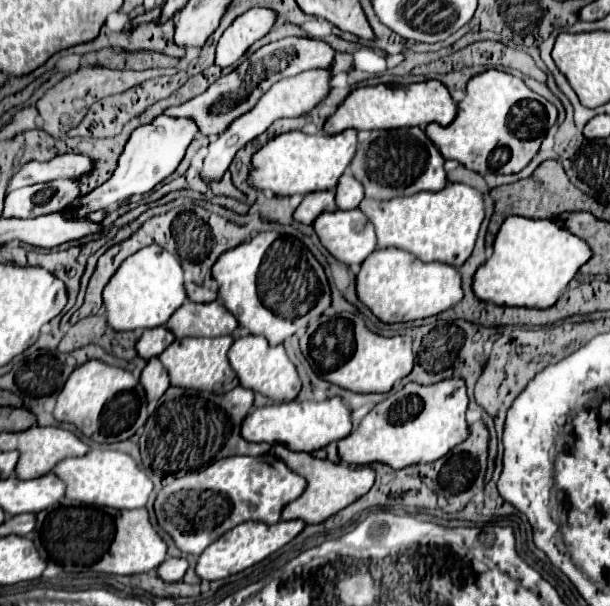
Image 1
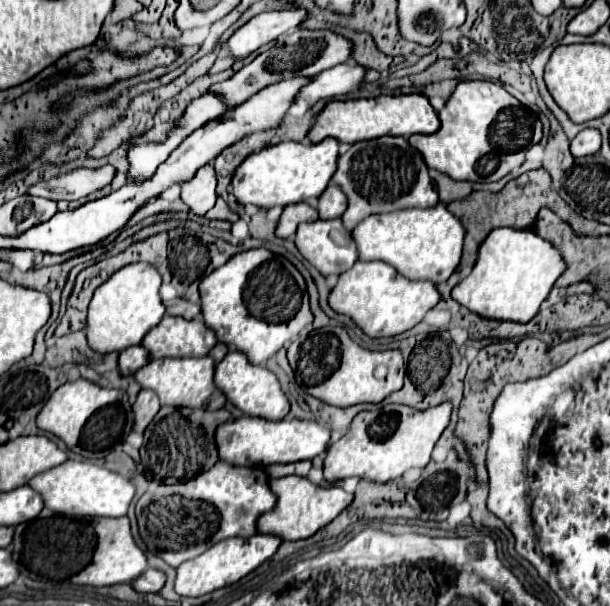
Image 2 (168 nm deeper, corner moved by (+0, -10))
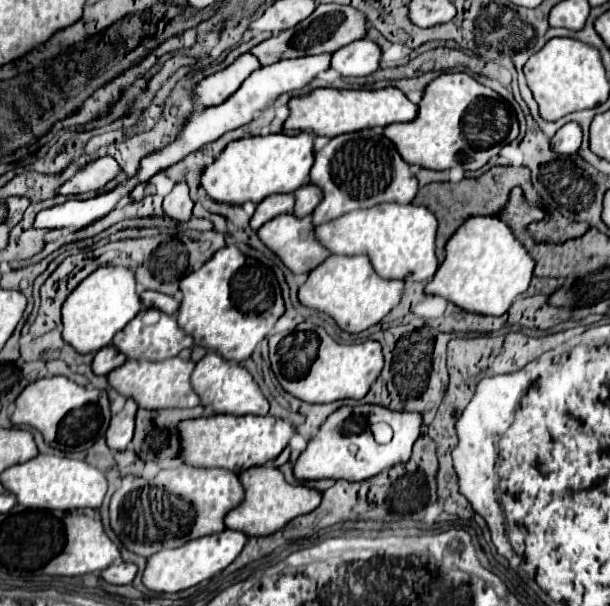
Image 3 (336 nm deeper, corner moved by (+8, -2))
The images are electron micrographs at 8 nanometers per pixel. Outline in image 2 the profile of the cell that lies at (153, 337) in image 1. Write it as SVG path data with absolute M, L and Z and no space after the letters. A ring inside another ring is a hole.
M142 344L130 346L130 350L122 350L120 352L120 372L124 376L136 374L148 362L150 362L150 354L148 354L148 350Z

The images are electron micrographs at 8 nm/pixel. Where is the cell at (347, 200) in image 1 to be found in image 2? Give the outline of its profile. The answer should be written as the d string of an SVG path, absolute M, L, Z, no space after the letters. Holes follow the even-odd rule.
M328 184L318 202L318 212L322 220L340 218L346 212L346 196L338 190L338 184Z

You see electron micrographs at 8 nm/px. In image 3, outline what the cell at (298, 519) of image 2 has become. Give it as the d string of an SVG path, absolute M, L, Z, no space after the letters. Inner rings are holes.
M254 466L244 470L238 478L246 490L246 498L242 506L236 506L230 514L226 514L226 528L244 532L246 536L268 536L286 526L292 518L312 512L322 500L314 488L284 482L282 472L272 466Z

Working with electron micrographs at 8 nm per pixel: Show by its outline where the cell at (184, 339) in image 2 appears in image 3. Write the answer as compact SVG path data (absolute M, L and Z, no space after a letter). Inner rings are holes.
M140 310L138 318L134 318L134 322L130 322L130 326L126 326L126 330L122 330L122 334L118 334L118 338L114 338L112 346L126 354L128 360L168 360L178 356L180 350L190 348L192 346L192 338L188 334L182 334L182 330L178 330L176 318L174 316L166 316L160 310Z

